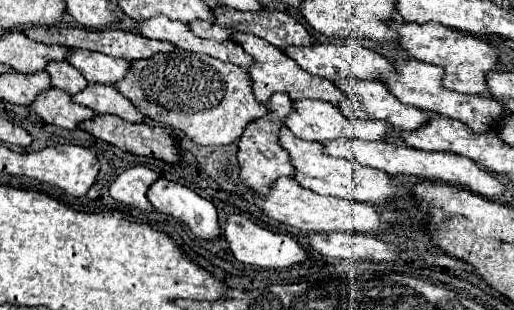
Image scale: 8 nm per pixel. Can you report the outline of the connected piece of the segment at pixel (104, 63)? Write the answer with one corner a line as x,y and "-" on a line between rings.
73,49
65,61
71,63
75,69
79,69
89,83
113,85
117,79
123,79
125,69
129,69
129,61
125,59
117,59
85,49

